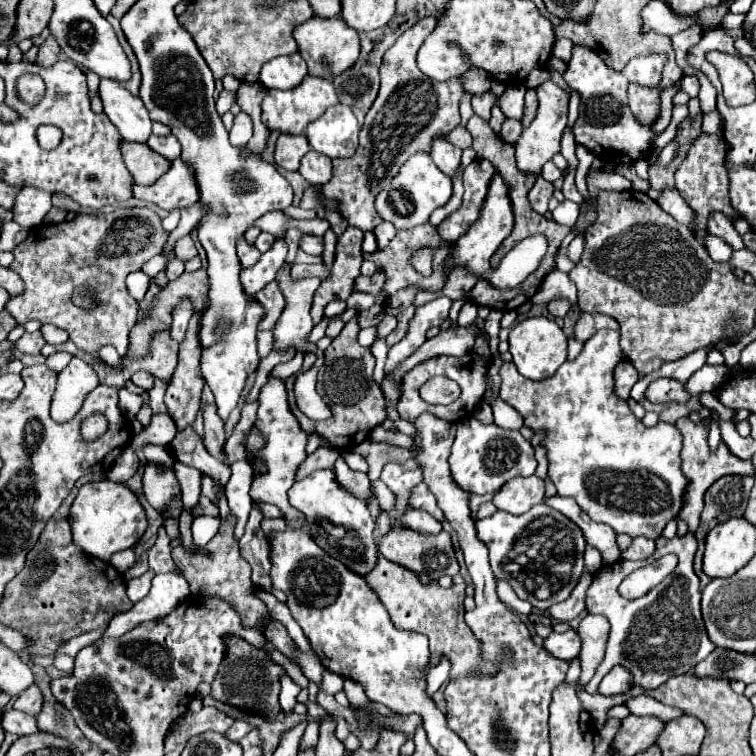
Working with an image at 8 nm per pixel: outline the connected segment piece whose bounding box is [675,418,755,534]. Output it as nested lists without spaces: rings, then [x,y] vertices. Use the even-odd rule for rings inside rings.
[[[679,418],[675,422],[675,426],[679,428],[679,432],[683,434],[683,450],[681,450],[681,458],[683,458],[683,472],[687,474],[687,478],[691,478],[691,490],[687,490],[687,506],[683,506],[683,514],[679,514],[679,518],[683,518],[689,524],[689,532],[695,534],[697,526],[699,526],[699,516],[703,510],[703,496],[707,492],[707,488],[719,480],[725,474],[749,474],[753,476],[753,464],[751,460],[739,460],[737,456],[733,456],[727,446],[721,442],[717,452],[709,452],[707,446],[707,426],[705,424],[693,424],[689,418]]]

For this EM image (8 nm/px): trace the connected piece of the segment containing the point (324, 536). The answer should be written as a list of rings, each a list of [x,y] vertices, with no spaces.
[[[317,470],[307,478],[295,482],[289,490],[289,502],[299,512],[303,512],[305,520],[309,522],[311,536],[329,556],[343,562],[351,572],[359,576],[367,576],[375,568],[379,550],[373,538],[373,530],[375,530],[373,518],[365,502],[361,502],[359,498],[353,498],[353,494],[343,490],[335,482],[333,470]]]

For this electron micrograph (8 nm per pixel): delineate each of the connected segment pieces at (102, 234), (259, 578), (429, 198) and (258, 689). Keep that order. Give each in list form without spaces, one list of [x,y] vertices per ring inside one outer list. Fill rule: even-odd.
[[[117,208],[109,214],[77,214],[71,222],[59,222],[59,224],[43,224],[37,228],[31,228],[25,242],[15,246],[15,262],[11,264],[11,270],[19,272],[19,276],[25,282],[23,294],[9,298],[5,310],[17,320],[17,324],[25,324],[29,320],[41,320],[43,324],[55,324],[69,332],[69,338],[87,354],[93,358],[99,358],[97,350],[105,344],[113,344],[115,348],[123,350],[125,354],[129,346],[129,330],[137,322],[137,300],[129,296],[125,278],[129,272],[141,270],[141,266],[153,258],[155,254],[161,254],[167,244],[169,232],[163,230],[161,218],[151,208]],[[85,284],[95,290],[97,300],[101,302],[95,310],[79,310],[71,302],[73,288]]]
[[[253,506],[249,520],[247,520],[247,528],[245,528],[245,536],[239,542],[241,548],[241,556],[251,564],[253,568],[253,582],[263,588],[263,590],[272,593],[278,600],[286,603],[287,596],[283,591],[274,589],[271,578],[269,578],[269,570],[271,570],[271,562],[269,562],[269,542],[261,530],[261,520],[263,514],[257,506]]]
[[[429,154],[411,156],[399,174],[381,190],[375,198],[375,210],[387,222],[391,222],[397,230],[409,230],[421,226],[429,220],[431,212],[439,206],[445,206],[453,194],[451,178],[447,178],[431,160]]]
[[[223,636],[225,642],[225,658],[219,664],[219,672],[213,680],[213,690],[211,690],[211,698],[231,704],[239,710],[247,710],[247,712],[255,712],[263,718],[267,718],[269,722],[273,722],[277,718],[277,714],[281,712],[279,706],[279,678],[285,674],[285,668],[275,664],[269,654],[259,646],[249,644],[247,640],[239,638],[239,636]]]

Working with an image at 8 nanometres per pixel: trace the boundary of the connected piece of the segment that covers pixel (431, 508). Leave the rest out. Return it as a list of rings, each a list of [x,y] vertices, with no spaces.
[[[421,482],[419,486],[415,486],[411,490],[411,498],[409,498],[409,506],[411,508],[419,508],[419,510],[425,510],[429,514],[433,514],[437,520],[443,518],[443,512],[441,508],[437,506],[437,500],[433,496],[433,492],[429,490],[429,486],[425,482]]]

